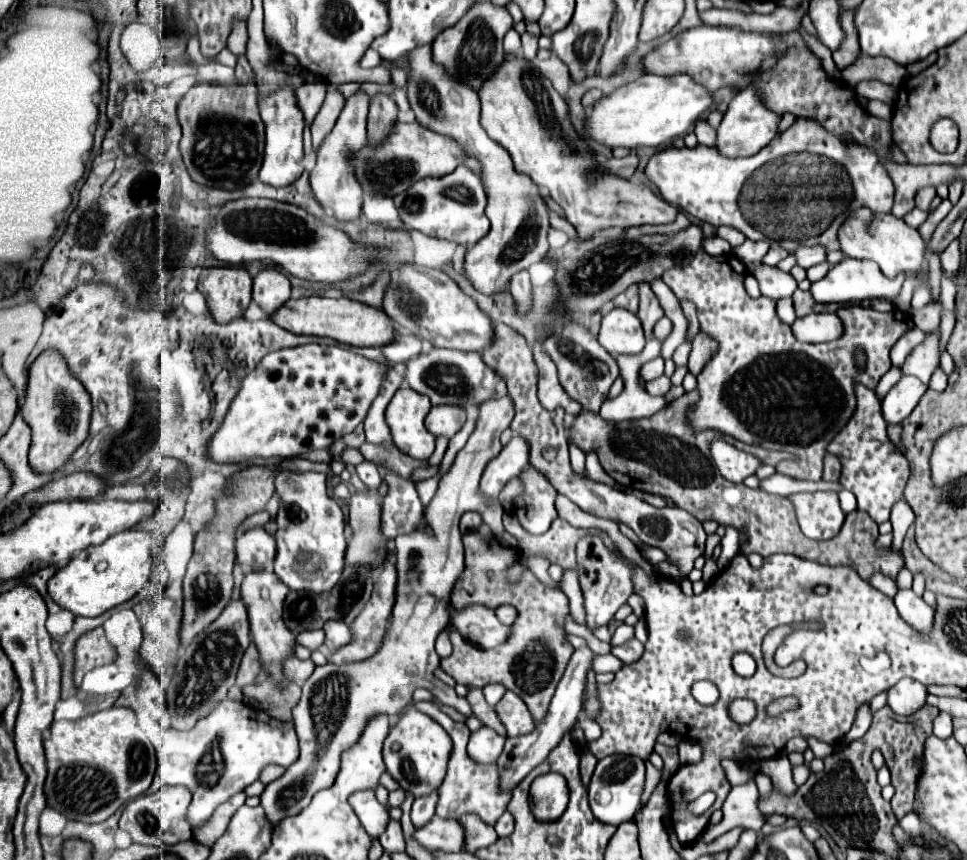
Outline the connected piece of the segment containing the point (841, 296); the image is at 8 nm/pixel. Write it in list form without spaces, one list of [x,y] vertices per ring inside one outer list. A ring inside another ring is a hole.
[[[846,258],[840,264],[832,266],[830,272],[812,284],[810,292],[814,296],[816,302],[860,302],[860,300],[868,300],[868,298],[886,298],[892,300],[900,288],[902,288],[904,276],[896,276],[896,278],[886,278],[878,266],[866,266],[866,262],[862,260],[852,260]]]

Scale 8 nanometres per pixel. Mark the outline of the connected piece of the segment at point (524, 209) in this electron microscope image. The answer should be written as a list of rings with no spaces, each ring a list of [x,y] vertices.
[[[422,46],[408,54],[410,74],[408,74],[408,100],[416,114],[416,122],[436,130],[438,134],[458,140],[466,154],[482,164],[482,182],[488,192],[486,216],[492,222],[490,232],[478,240],[464,260],[464,274],[470,284],[486,294],[500,294],[508,290],[510,278],[530,264],[544,260],[548,252],[546,230],[548,230],[548,208],[538,192],[538,186],[524,174],[518,174],[512,166],[510,154],[494,142],[480,124],[480,98],[466,84],[456,82],[446,74],[446,70],[432,62],[432,48]]]

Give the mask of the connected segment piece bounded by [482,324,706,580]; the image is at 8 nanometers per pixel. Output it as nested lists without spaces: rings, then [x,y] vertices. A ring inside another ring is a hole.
[[[494,324],[496,332],[496,342],[488,350],[484,350],[482,360],[486,366],[490,366],[494,372],[498,372],[506,386],[508,394],[514,400],[516,406],[516,416],[512,420],[512,432],[522,436],[528,446],[530,446],[530,466],[536,470],[542,470],[546,478],[550,478],[550,484],[558,490],[558,494],[564,494],[570,498],[576,506],[580,506],[584,512],[610,518],[616,522],[628,524],[642,542],[656,546],[666,552],[668,562],[680,568],[680,580],[684,580],[692,568],[694,560],[704,554],[704,542],[706,542],[706,532],[702,528],[702,522],[696,520],[690,512],[682,508],[654,508],[646,504],[644,500],[626,494],[618,488],[610,488],[604,484],[590,482],[586,474],[576,476],[570,468],[570,458],[568,458],[568,440],[566,440],[566,430],[564,430],[564,410],[556,408],[554,412],[548,412],[540,400],[538,400],[538,368],[532,358],[532,350],[522,334],[516,330],[508,328],[506,324]]]

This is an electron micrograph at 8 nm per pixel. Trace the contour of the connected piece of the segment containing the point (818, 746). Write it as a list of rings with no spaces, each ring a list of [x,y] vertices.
[[[806,738],[806,740],[808,740],[808,746],[810,746],[810,750],[814,752],[816,758],[826,758],[830,752],[834,752],[834,746],[832,744],[818,742],[816,738]]]

